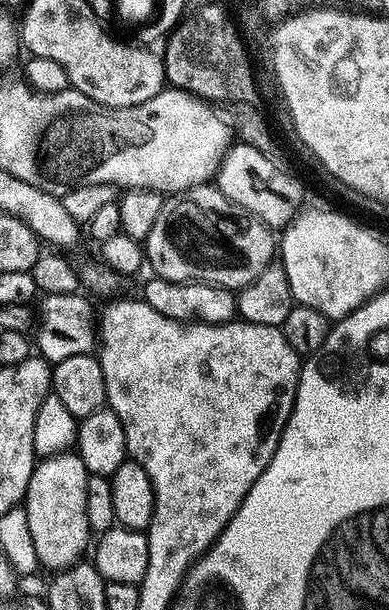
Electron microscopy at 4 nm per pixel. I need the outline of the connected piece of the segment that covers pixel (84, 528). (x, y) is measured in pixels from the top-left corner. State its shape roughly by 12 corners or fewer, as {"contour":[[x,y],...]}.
{"contour":[[77,452],[35,464],[24,508],[39,566],[61,571],[92,541]]}

